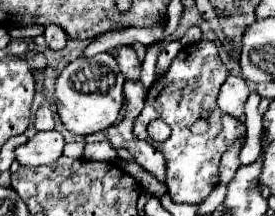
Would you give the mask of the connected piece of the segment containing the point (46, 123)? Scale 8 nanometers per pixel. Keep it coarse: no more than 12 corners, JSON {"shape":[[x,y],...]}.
{"shape":[[48,103],[34,115],[36,131],[52,131],[54,119]]}

